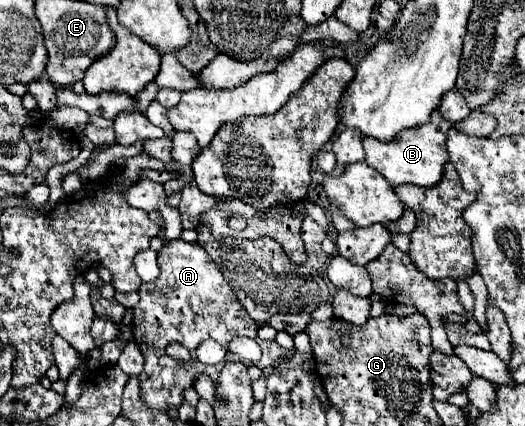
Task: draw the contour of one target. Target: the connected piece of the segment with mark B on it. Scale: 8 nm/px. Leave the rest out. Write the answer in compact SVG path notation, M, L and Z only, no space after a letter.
M435 110L427 124L407 128L399 132L397 138L393 138L391 142L377 142L375 138L365 136L363 138L363 148L367 152L365 162L371 168L375 168L393 188L401 184L415 184L421 188L431 188L439 184L439 180L443 178L443 166L449 160L447 148L445 148L445 136L449 128L451 126L447 124L447 120L443 120L443 116L439 116L439 112Z

